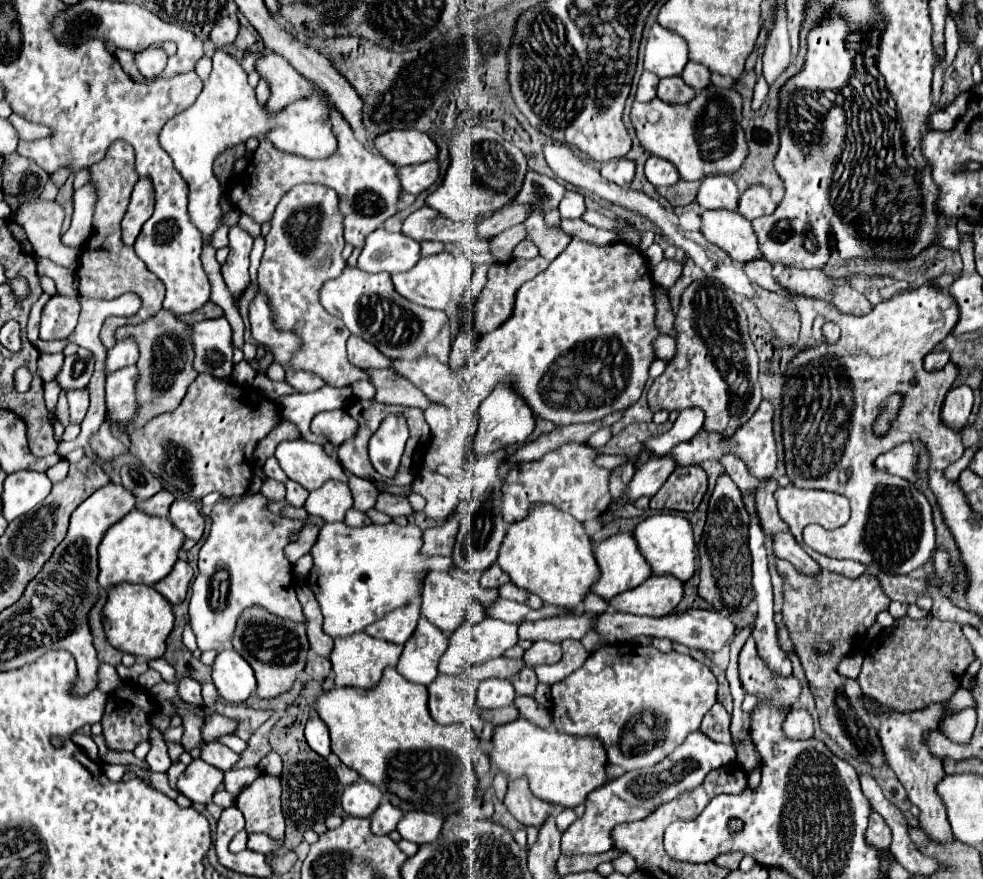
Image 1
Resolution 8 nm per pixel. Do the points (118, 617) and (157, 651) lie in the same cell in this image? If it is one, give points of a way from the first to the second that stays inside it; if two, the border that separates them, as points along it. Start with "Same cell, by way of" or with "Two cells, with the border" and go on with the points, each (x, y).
Same cell, by way of (131, 606)

